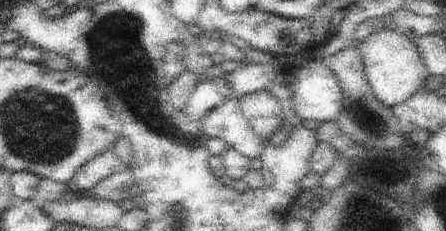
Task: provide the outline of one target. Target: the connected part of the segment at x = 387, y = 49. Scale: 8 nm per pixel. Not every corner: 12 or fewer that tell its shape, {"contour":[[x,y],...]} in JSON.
{"contour":[[394,28],[362,34],[368,84],[386,108],[428,78],[416,44]]}

